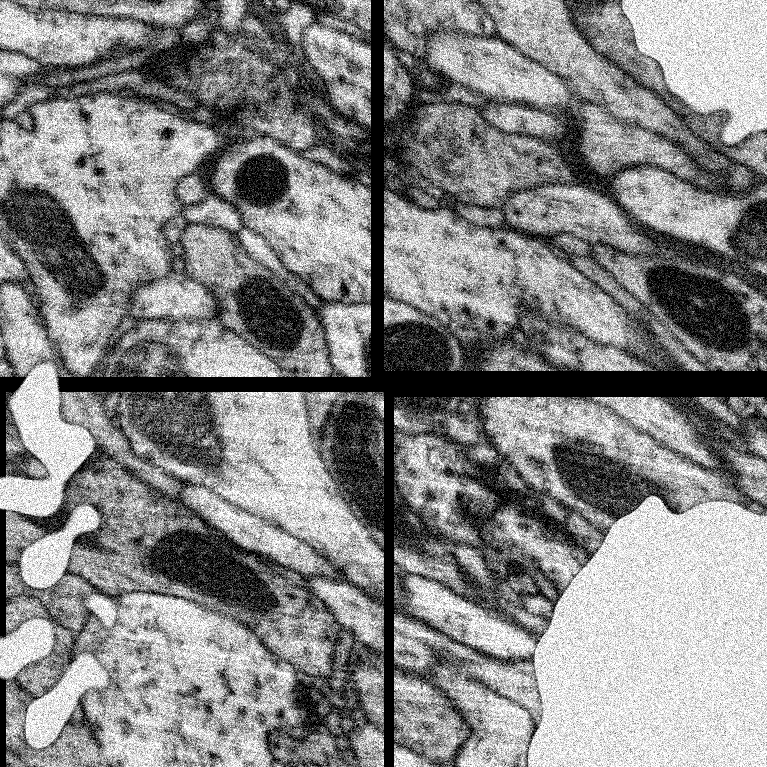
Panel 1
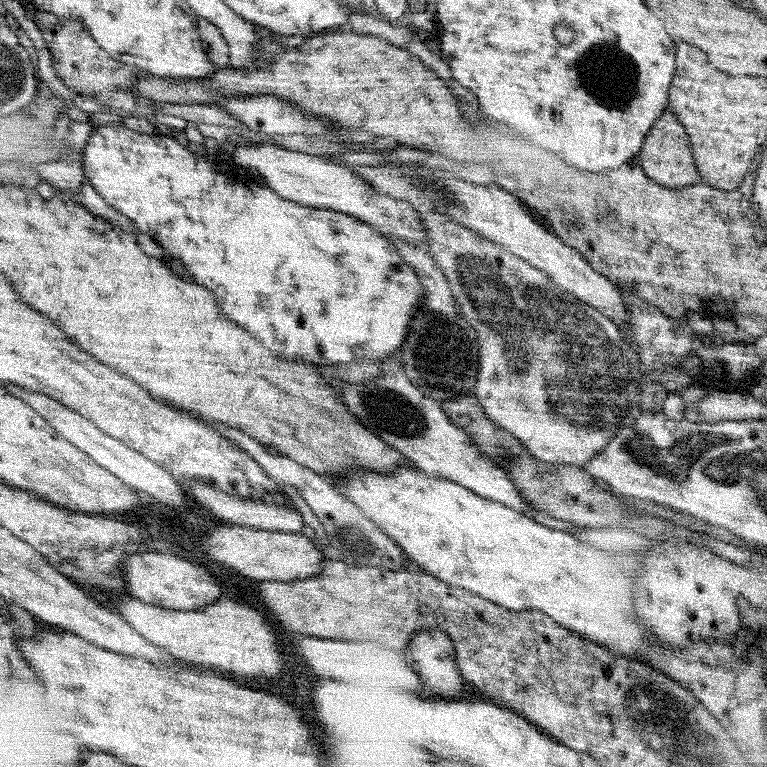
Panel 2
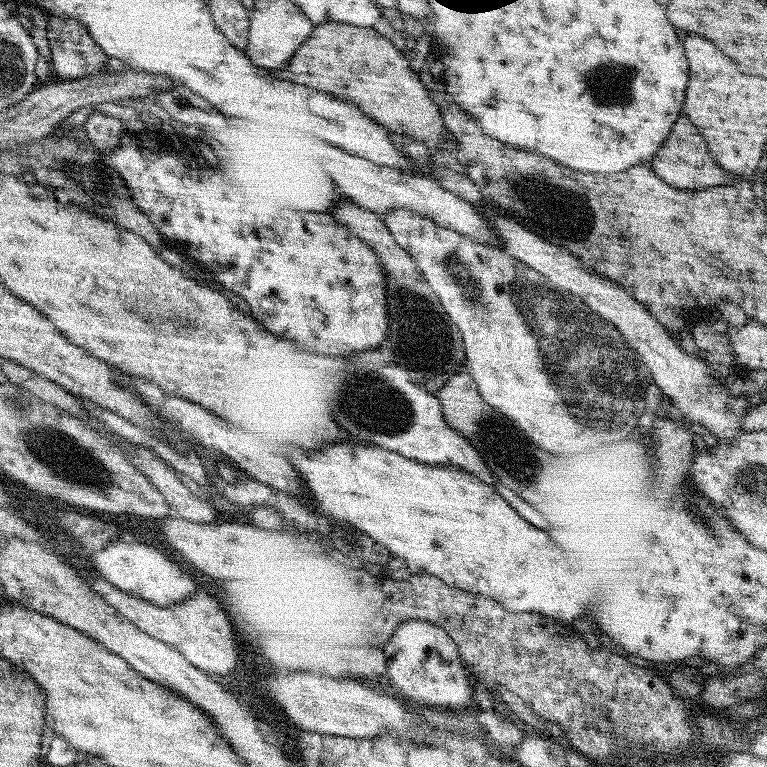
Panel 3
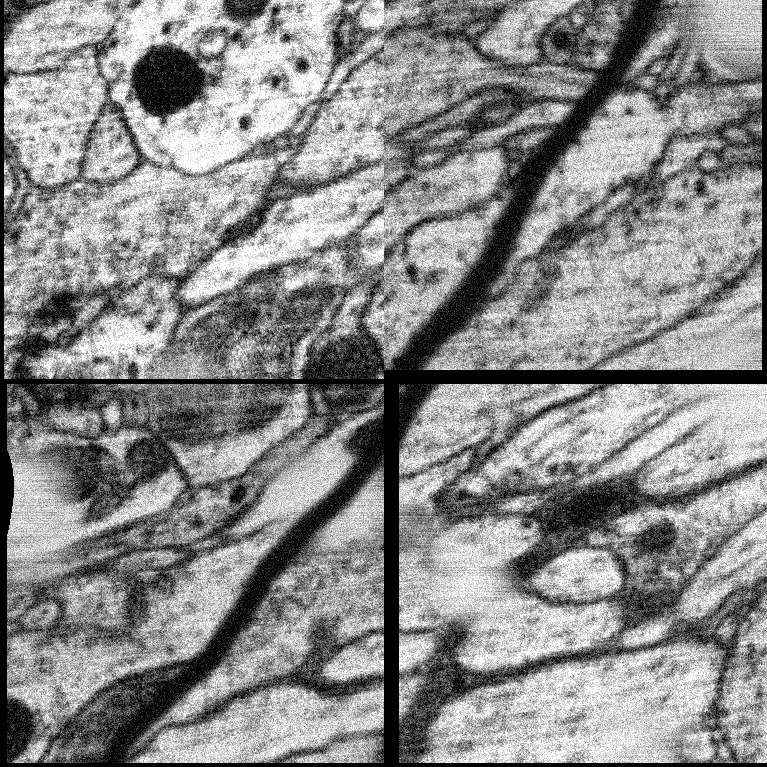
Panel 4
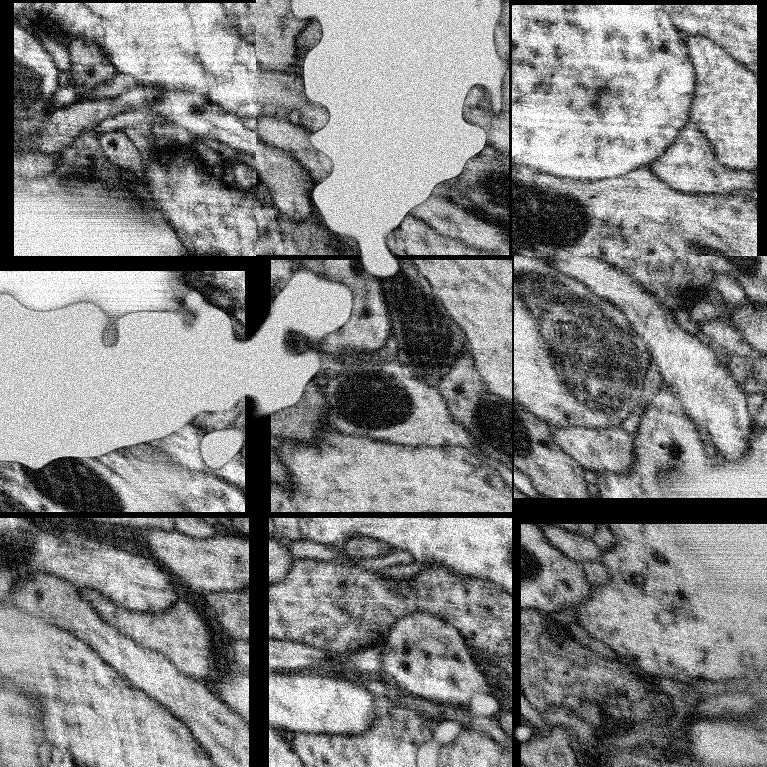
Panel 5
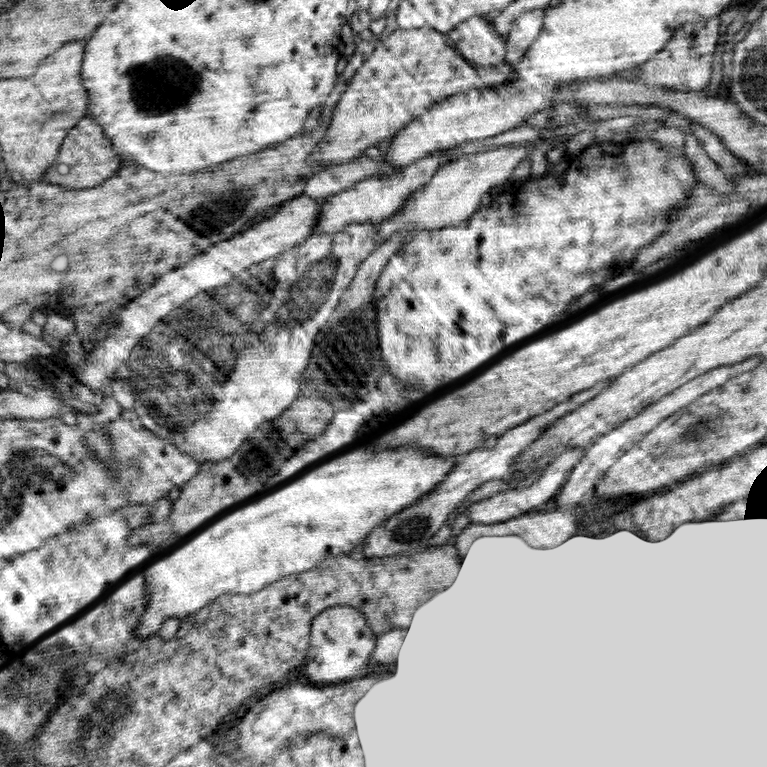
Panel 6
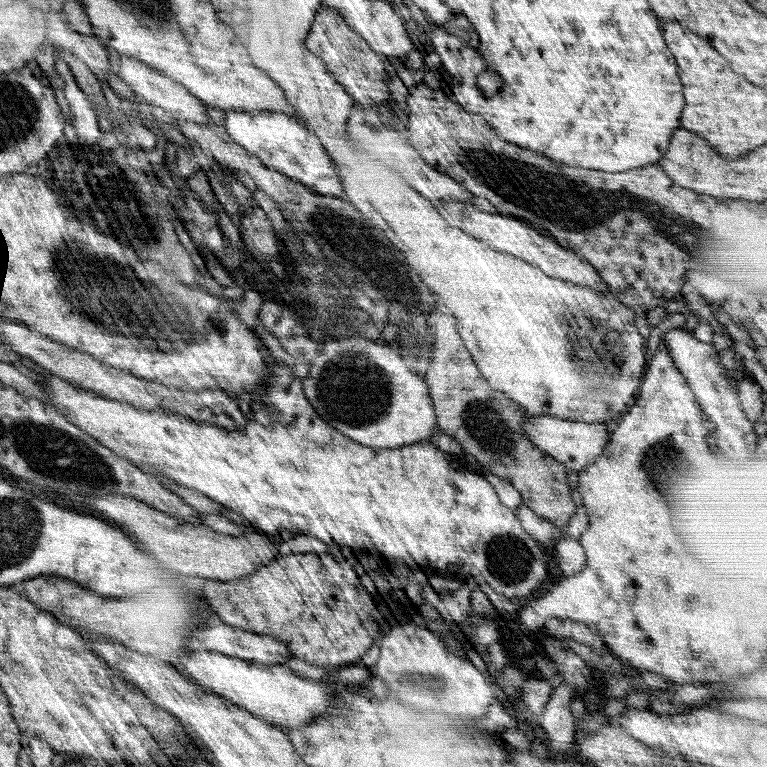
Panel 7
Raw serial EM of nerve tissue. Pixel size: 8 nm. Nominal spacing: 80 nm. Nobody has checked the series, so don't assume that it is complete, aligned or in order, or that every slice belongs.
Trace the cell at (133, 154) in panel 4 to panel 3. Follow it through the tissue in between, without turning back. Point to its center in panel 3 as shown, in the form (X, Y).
(683, 161)

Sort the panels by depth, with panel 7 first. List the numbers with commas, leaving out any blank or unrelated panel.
7, 1, 5, 3, 6, 2, 4

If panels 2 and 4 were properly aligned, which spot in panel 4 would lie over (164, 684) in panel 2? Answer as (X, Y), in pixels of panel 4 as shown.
(600, 678)

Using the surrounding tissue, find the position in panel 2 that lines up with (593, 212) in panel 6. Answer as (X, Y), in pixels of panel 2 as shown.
(172, 191)

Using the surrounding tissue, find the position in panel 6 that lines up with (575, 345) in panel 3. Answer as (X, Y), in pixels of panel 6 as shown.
(201, 340)

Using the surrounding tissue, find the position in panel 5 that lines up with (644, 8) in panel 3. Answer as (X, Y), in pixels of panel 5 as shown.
(645, 16)

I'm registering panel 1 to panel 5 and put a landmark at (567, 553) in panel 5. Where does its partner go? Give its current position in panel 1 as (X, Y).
(209, 202)

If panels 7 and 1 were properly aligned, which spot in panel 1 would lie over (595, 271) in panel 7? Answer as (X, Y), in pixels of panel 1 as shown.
(167, 493)

